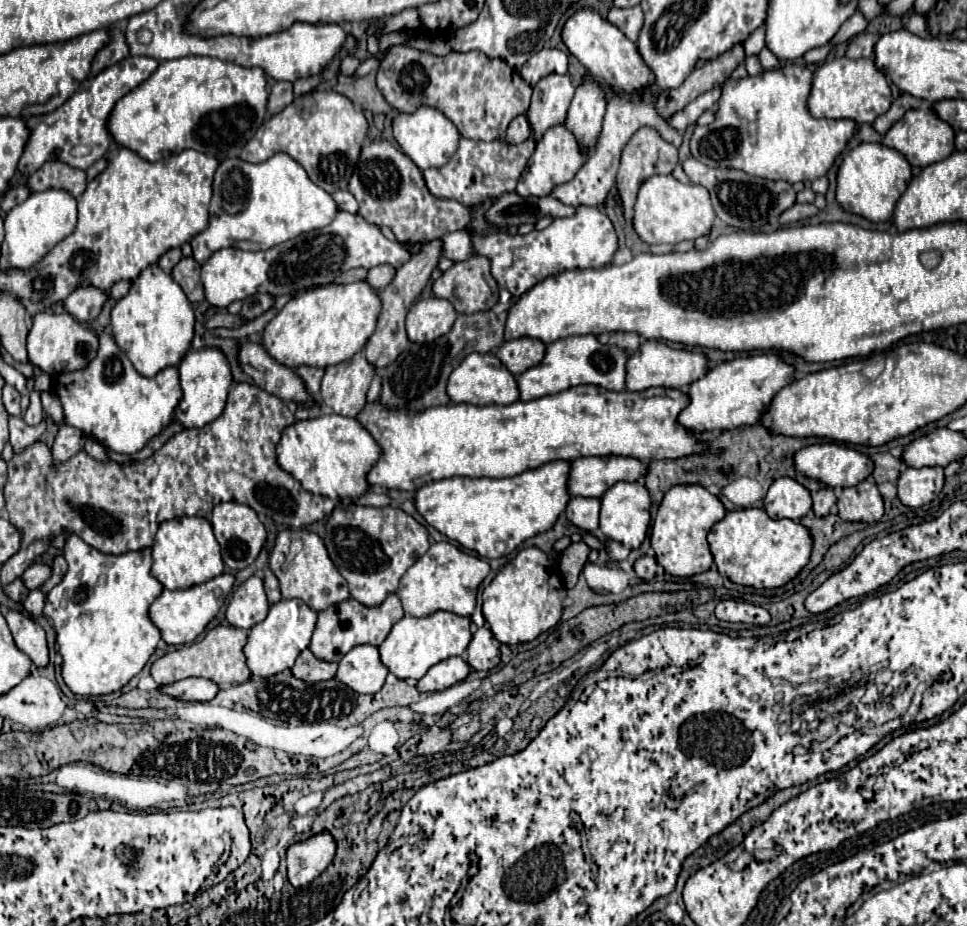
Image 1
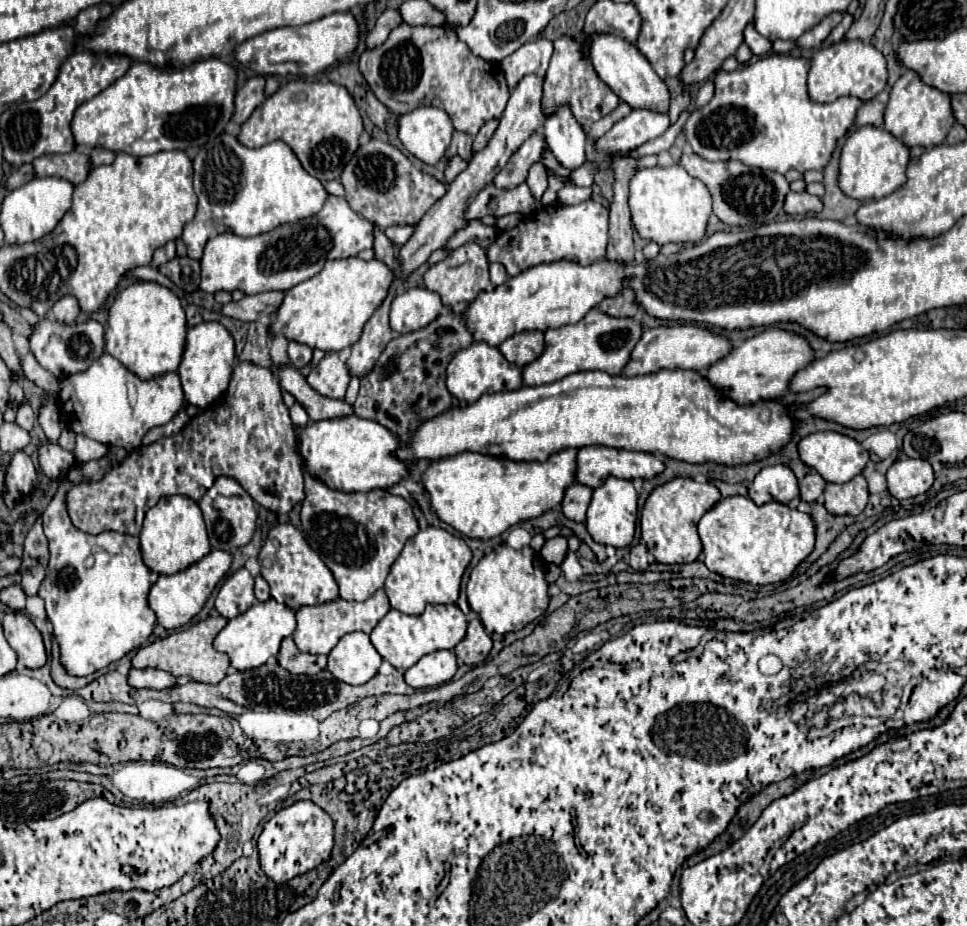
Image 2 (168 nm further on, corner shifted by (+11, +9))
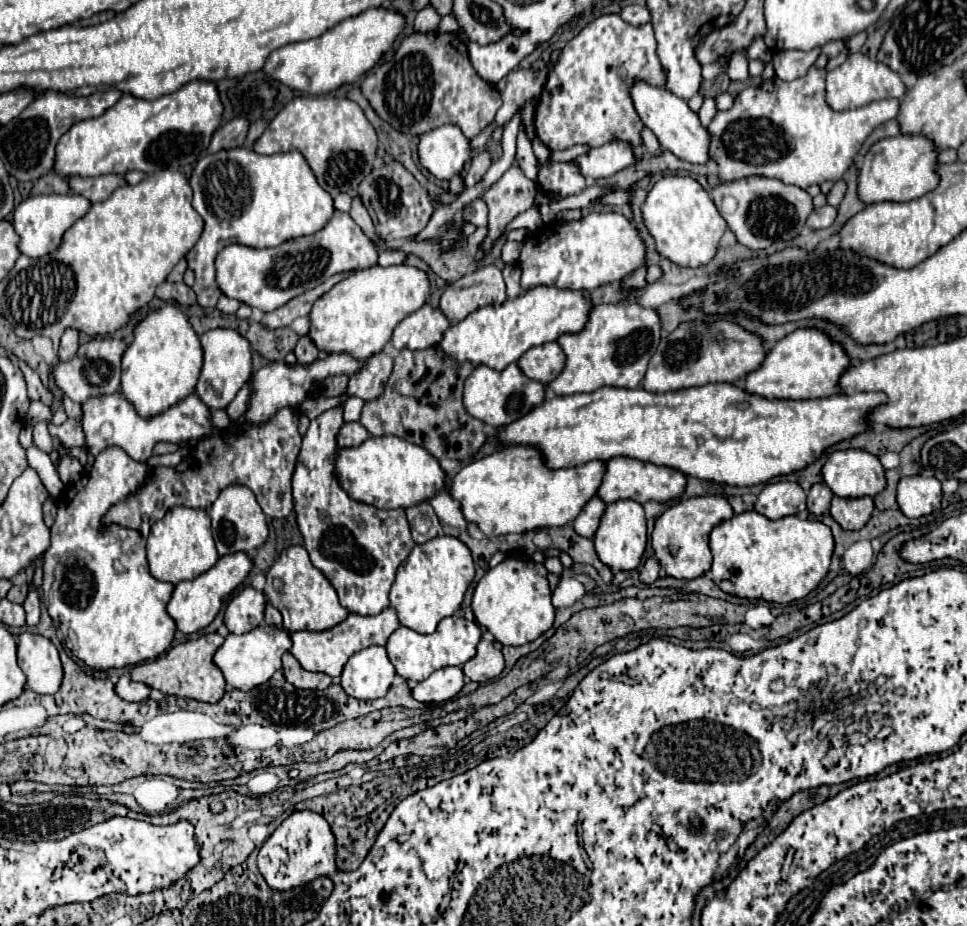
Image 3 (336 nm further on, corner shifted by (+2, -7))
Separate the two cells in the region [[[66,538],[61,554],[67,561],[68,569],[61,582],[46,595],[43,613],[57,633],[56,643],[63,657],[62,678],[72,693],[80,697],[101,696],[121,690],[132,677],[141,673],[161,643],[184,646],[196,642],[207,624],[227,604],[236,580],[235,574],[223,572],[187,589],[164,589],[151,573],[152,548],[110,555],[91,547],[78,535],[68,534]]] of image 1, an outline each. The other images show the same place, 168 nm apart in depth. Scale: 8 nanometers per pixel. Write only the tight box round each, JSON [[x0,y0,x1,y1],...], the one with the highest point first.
[[44,534,163,696],[149,573,236,646]]

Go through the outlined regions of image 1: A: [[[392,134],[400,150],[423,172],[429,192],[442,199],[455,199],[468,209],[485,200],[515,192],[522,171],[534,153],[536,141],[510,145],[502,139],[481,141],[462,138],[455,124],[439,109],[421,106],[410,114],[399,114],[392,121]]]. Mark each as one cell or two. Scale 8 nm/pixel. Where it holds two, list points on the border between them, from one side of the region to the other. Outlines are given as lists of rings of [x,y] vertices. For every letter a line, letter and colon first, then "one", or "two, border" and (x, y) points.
A: two, border (462, 138), (458, 141), (456, 151), (446, 163), (422, 170)

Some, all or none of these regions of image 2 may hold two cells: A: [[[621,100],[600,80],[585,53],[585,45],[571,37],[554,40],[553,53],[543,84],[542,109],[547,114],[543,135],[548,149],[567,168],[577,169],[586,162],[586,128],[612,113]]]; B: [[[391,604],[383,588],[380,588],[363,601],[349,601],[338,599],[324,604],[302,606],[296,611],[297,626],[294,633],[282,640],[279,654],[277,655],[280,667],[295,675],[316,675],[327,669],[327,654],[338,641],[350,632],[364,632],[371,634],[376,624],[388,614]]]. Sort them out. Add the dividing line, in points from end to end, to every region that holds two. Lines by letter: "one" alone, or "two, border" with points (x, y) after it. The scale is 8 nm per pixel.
A: two, border (547, 115), (560, 104), (566, 104), (575, 118), (585, 128)
B: two, border (292, 637), (295, 645), (301, 651), (326, 655)

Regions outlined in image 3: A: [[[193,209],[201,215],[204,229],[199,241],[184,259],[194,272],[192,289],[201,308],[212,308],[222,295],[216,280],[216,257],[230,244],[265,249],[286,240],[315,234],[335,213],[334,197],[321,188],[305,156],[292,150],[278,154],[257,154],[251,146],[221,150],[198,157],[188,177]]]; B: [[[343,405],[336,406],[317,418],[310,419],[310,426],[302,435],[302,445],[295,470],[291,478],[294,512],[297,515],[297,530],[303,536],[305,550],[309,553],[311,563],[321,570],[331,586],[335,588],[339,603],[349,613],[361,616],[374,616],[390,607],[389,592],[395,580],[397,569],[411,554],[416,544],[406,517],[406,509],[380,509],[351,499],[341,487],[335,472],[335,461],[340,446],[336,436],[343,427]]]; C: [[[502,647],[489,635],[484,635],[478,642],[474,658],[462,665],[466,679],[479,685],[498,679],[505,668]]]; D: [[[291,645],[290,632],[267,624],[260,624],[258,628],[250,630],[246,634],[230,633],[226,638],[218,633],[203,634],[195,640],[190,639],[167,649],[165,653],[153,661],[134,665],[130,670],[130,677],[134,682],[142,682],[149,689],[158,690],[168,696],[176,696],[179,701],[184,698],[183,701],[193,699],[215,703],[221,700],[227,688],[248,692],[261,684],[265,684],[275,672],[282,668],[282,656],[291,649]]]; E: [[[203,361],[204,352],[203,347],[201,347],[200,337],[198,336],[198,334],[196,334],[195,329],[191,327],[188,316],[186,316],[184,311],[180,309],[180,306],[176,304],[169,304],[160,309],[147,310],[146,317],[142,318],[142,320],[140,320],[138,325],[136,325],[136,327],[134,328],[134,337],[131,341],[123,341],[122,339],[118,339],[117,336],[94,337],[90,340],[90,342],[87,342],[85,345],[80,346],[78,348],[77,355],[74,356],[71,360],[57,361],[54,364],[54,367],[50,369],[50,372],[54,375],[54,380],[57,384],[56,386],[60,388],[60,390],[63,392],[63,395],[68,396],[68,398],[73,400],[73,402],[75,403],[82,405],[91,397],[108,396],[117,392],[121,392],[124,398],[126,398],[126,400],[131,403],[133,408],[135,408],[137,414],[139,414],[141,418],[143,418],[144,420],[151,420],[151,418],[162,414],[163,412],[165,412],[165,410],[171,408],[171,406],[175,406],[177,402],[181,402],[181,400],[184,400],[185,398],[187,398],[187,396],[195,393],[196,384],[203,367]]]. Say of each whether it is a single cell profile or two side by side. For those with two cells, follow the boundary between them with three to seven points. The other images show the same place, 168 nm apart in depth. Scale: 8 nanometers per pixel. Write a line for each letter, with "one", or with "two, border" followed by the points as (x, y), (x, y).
A: one
B: one
C: one
D: two, border (224, 638), (214, 651), (212, 662), (221, 672), (227, 687)
E: two, border (128, 342), (120, 362), (120, 391)

